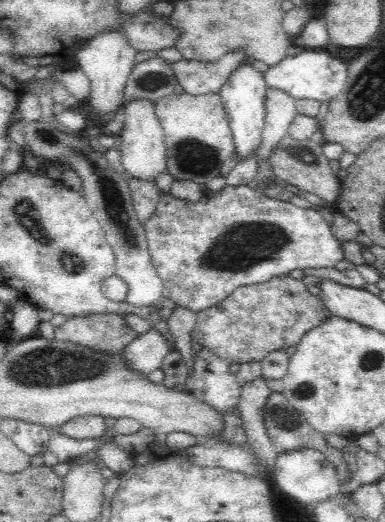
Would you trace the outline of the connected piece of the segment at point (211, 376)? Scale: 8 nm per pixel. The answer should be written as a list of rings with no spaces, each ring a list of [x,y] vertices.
[[[201,350],[193,356],[193,375],[187,378],[187,392],[195,399],[211,405],[221,413],[237,409],[242,388],[236,382],[237,374],[228,372],[227,361],[219,359],[215,353]]]

